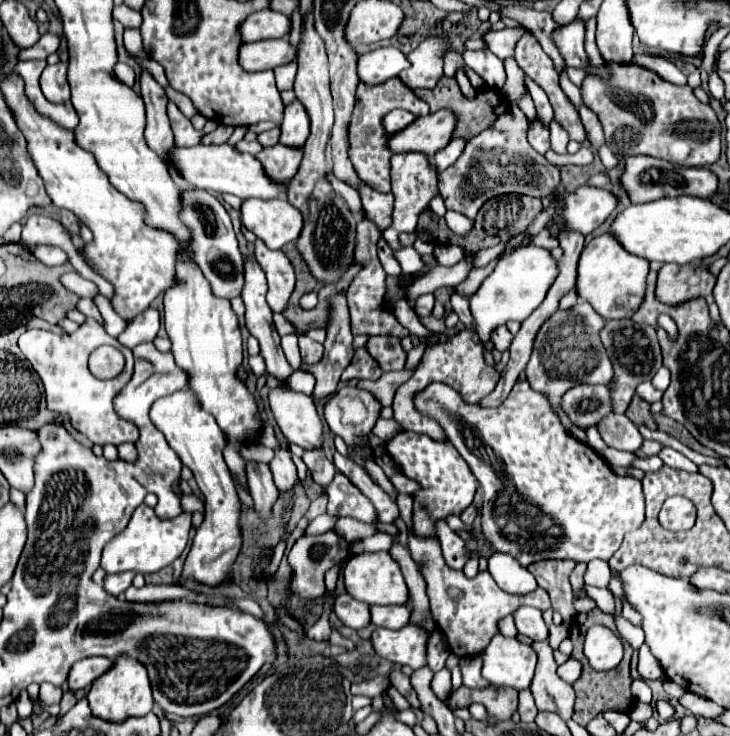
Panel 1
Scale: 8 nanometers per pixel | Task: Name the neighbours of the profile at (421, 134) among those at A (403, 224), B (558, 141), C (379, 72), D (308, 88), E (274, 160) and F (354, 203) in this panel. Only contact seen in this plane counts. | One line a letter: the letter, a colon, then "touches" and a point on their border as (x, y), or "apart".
A: touches (412, 152)
B: apart
C: apart
D: apart
E: apart
F: apart

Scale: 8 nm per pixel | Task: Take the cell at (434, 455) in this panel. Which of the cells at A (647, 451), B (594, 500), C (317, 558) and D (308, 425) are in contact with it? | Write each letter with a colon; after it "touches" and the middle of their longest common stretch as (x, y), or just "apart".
A: apart
B: touches (464, 459)
C: apart
D: apart

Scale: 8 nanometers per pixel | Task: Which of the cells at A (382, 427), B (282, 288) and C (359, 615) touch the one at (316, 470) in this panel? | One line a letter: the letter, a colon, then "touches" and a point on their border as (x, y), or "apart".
A: apart
B: apart
C: apart

